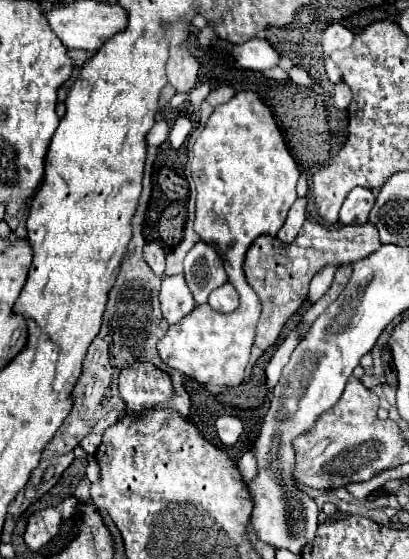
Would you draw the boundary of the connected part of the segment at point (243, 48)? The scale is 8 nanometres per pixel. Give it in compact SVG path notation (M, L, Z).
M250 39L242 45L232 47L232 57L242 69L250 71L266 71L278 65L280 55L272 49L272 45L266 39Z

